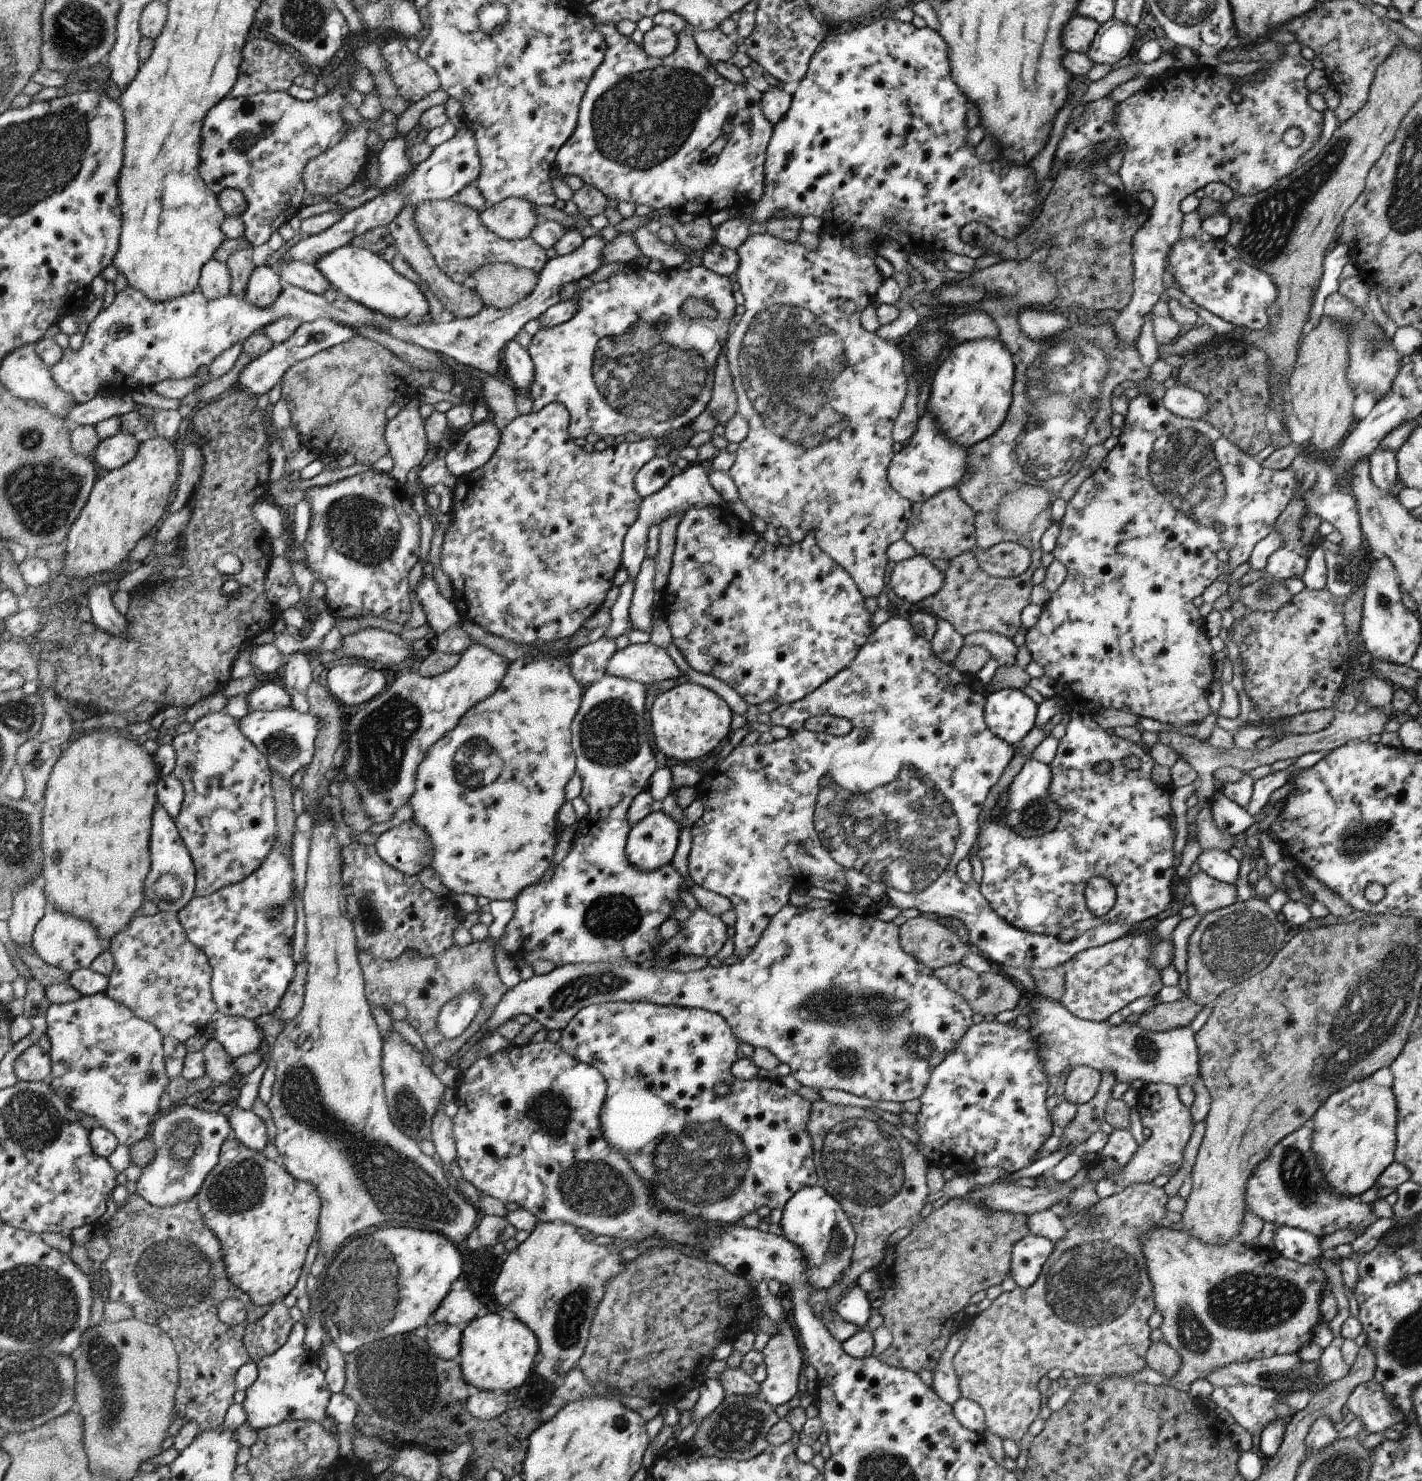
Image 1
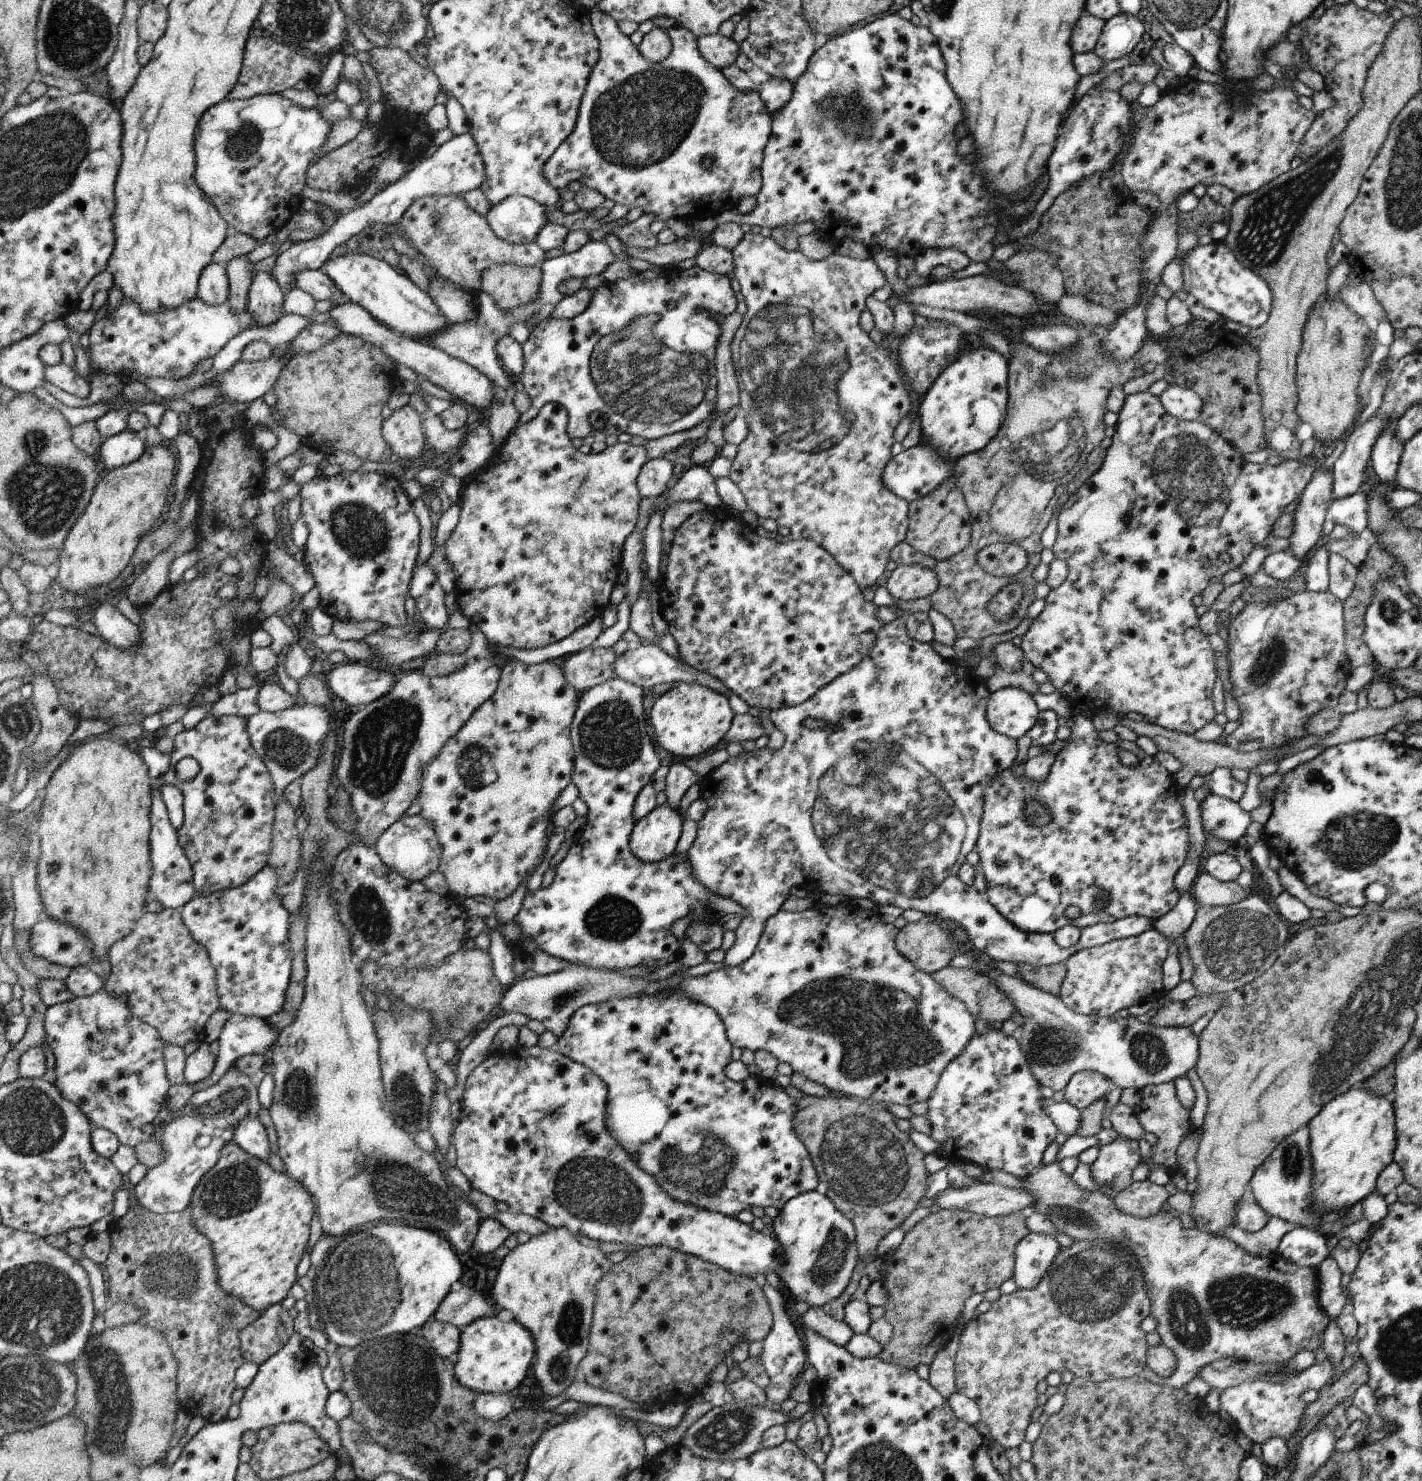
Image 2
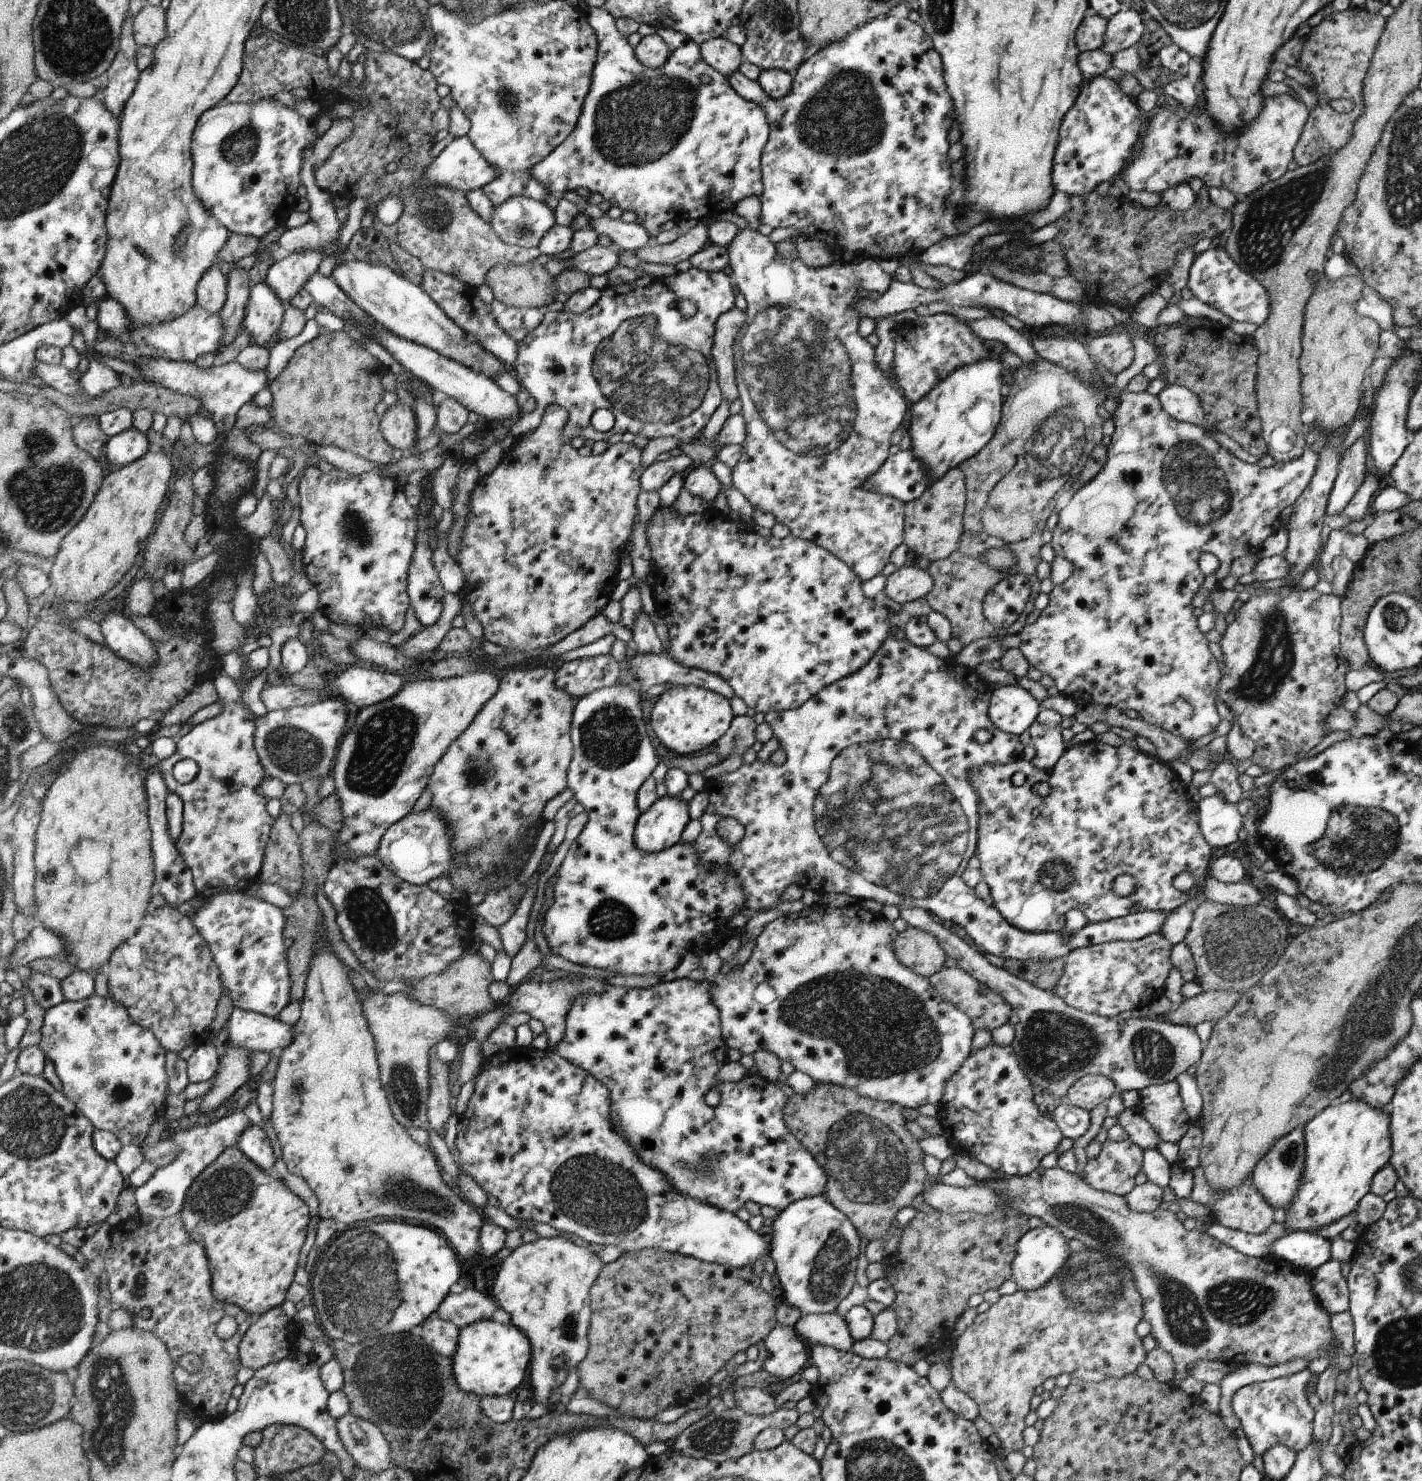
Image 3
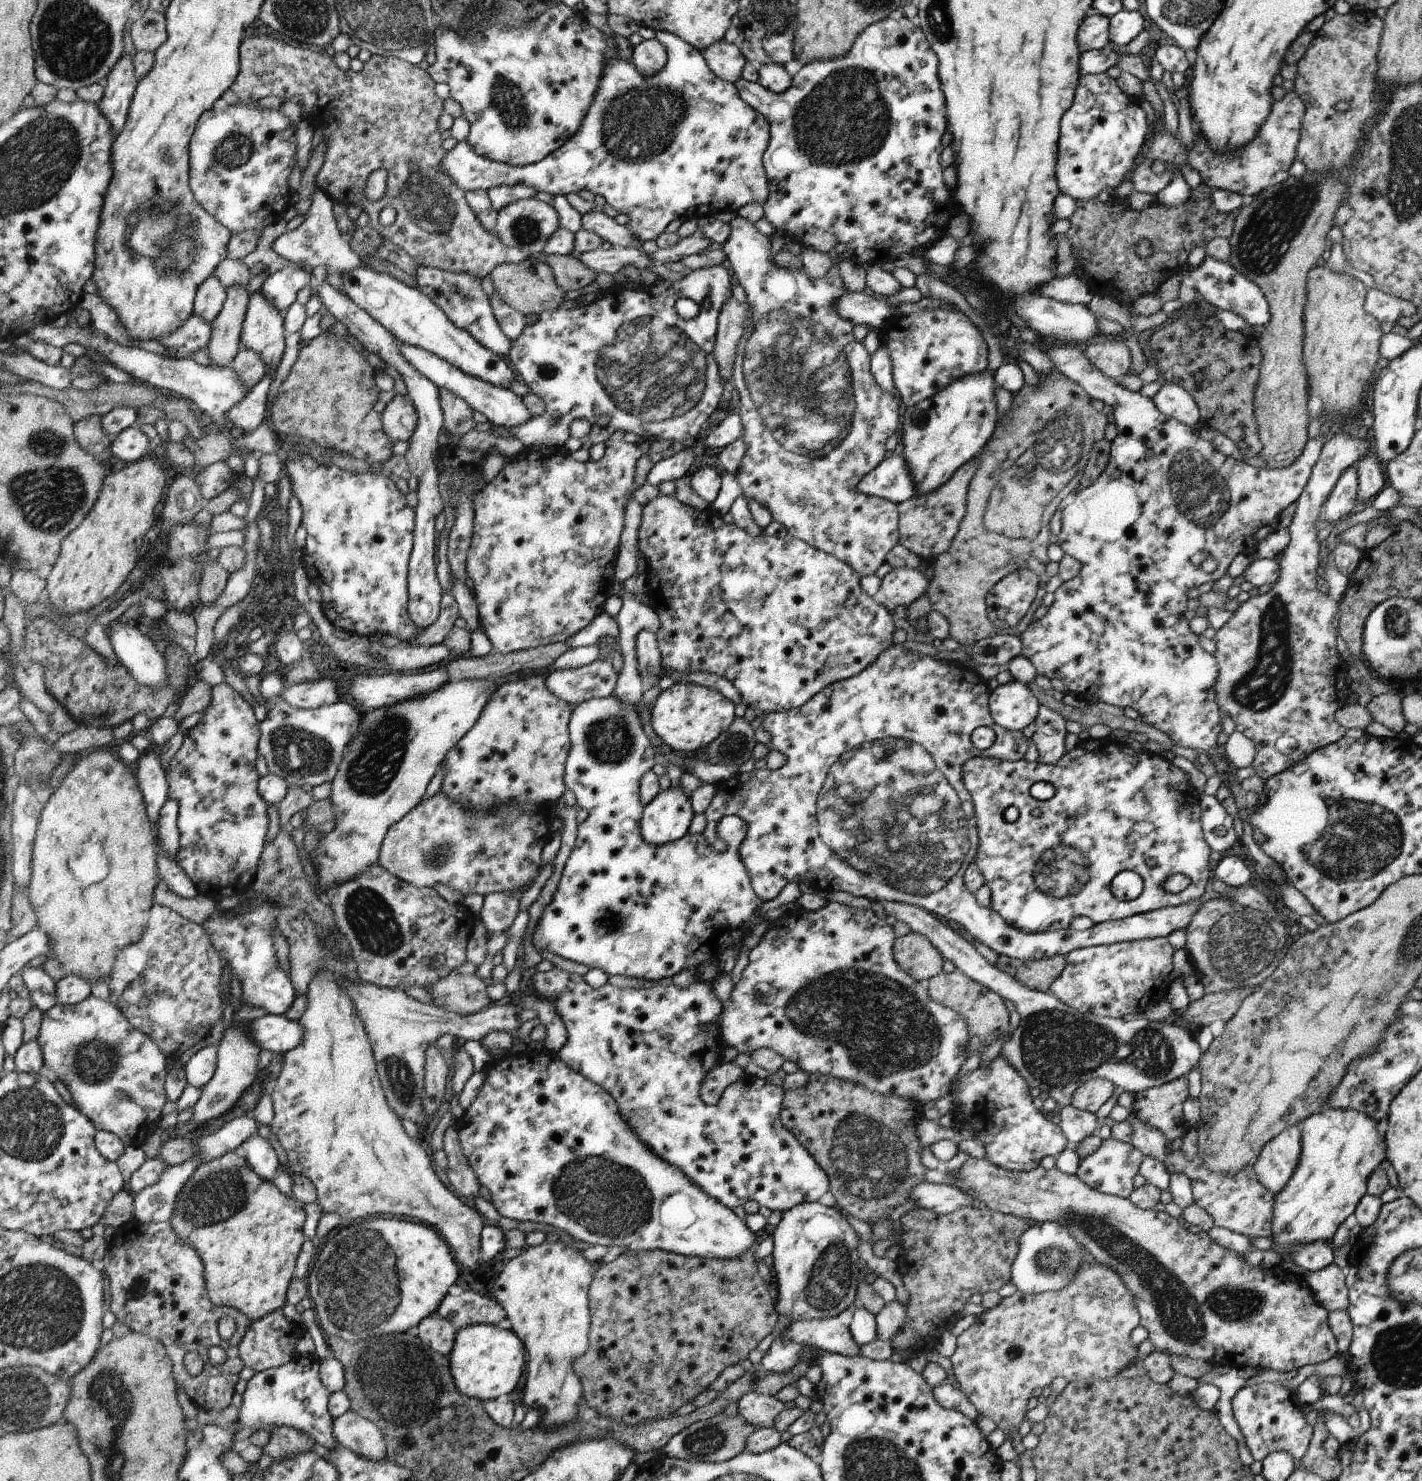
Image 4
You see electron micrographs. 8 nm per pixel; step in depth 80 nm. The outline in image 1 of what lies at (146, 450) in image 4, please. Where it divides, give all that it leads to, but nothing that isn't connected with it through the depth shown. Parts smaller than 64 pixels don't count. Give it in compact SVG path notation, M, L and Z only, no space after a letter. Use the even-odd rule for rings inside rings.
M120 430L98 445L92 457L98 462L101 472L119 469L130 462L139 452L139 443L133 434Z

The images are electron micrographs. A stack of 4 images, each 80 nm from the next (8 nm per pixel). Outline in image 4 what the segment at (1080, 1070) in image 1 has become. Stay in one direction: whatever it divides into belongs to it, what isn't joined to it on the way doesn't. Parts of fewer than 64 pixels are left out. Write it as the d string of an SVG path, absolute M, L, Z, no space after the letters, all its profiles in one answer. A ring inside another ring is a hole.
M1095 1078L1082 1083L1071 1096L1071 1105L1078 1110L1096 1114L1110 1096L1115 1086L1103 1078Z

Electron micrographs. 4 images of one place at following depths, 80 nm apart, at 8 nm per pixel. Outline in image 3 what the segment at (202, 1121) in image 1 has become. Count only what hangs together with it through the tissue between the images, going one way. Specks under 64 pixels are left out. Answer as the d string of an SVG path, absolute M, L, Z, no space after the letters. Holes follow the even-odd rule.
M244 1111L223 1117L217 1122L206 1126L196 1126L177 1131L171 1137L181 1148L174 1162L156 1169L154 1177L150 1177L140 1188L135 1189L137 1212L145 1219L163 1219L178 1215L185 1201L186 1193L197 1176L212 1164L228 1147L238 1144L243 1132L252 1124Z

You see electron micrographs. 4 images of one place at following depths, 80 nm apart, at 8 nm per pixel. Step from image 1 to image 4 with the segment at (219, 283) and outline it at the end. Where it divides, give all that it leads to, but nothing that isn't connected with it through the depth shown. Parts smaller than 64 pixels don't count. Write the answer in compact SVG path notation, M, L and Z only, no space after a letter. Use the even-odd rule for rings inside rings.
M213 274L197 290L196 300L193 302L193 314L211 323L222 310L226 297L227 290Z

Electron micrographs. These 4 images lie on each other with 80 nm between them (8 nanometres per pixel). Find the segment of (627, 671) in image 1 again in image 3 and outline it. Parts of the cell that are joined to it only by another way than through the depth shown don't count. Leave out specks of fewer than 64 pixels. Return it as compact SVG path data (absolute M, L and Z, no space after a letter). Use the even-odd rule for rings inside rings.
M664 650L657 655L636 654L628 666L639 678L644 692L655 684L674 684L704 687L709 691L725 695L727 699L736 696L732 686L721 676L702 669L685 667Z

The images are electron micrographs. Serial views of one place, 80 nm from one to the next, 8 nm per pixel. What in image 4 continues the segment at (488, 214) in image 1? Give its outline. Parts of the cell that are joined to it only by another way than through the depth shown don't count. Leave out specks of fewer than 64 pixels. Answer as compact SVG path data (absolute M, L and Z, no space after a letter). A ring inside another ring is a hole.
M534 197L520 199L498 210L496 235L506 246L518 247L528 258L542 257L544 245L561 226L556 209L550 204L539 201Z

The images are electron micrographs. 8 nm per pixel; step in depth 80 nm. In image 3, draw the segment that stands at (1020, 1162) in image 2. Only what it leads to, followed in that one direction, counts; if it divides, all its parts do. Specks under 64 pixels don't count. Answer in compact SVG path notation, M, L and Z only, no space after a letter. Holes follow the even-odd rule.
M990 1042L978 1052L971 1051L961 1067L948 1079L943 1097L938 1102L937 1118L943 1126L943 1135L953 1146L954 1156L958 1155L958 1150L968 1150L968 1154L1004 1175L1024 1176L1040 1167L1040 1160L1049 1152L1056 1152L1064 1136L1047 1108L1038 1107L1032 1101L1036 1093L1034 1089L1018 1064L1011 1045L1001 1047Z

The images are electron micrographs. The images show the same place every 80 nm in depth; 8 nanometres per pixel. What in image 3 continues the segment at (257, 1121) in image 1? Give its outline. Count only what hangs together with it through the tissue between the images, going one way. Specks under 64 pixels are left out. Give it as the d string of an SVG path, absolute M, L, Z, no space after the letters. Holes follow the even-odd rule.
M251 1124L236 1145L248 1158L252 1159L263 1171L268 1172L276 1162L268 1136L257 1125Z

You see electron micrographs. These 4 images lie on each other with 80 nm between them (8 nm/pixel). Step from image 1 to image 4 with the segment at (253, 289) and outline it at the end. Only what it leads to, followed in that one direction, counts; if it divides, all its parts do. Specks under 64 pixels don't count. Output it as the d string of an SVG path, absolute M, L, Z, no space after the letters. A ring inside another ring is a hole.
M260 292L249 297L240 340L240 348L261 355L268 373L276 372L284 354L284 326L278 310Z

